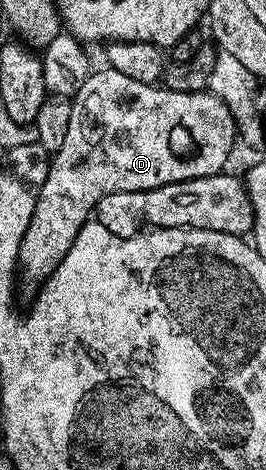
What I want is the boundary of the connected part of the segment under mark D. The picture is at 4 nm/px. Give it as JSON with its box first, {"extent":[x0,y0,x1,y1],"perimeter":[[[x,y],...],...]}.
{"extent":[18,68,238,276],"perimeter":[[[111,68],[93,69],[87,80],[71,99],[70,128],[62,148],[52,154],[50,172],[38,187],[34,212],[26,232],[20,240],[18,266],[21,271],[47,276],[56,269],[74,244],[84,223],[93,217],[96,204],[102,196],[114,192],[153,190],[166,184],[185,182],[191,178],[205,178],[221,173],[232,154],[232,145],[238,142],[236,122],[230,108],[211,92],[174,92],[156,84],[142,84],[122,76]]]}

